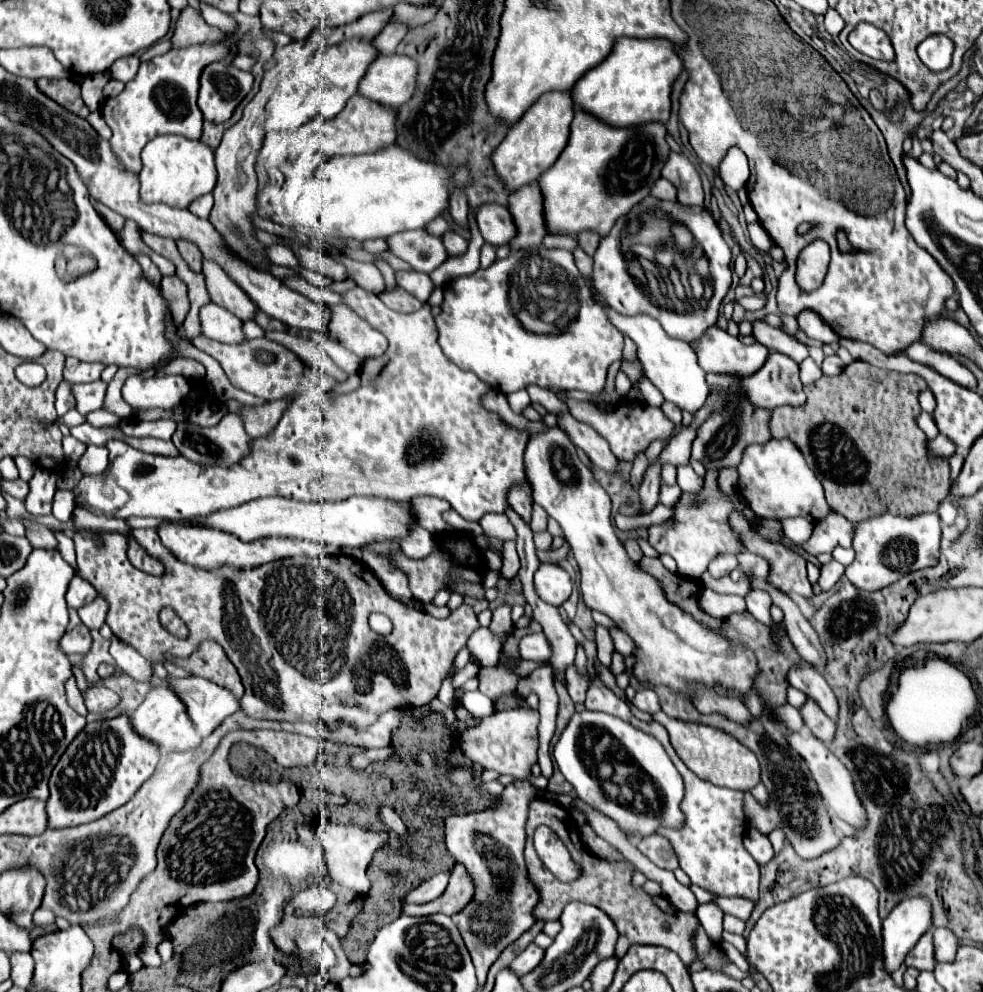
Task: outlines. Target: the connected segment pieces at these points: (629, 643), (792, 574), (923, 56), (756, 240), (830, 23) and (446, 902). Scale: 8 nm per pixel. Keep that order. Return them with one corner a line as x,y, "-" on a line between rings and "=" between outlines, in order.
612,629
610,635
612,635
612,639
614,639
614,647
616,647
618,653
622,653
624,657
628,657
628,655
634,653
636,645
634,645
634,641
632,641
624,631
620,631
620,629
=
738,511
730,515
730,523
732,527
736,527
736,531
744,531
744,535
748,535
748,551
768,561
770,565
770,573
766,577
768,585
774,585
786,595
796,593
806,599
814,595
812,585
808,583
806,577
806,561
800,555
788,551
786,547
772,547
770,543
764,543
764,539
752,539
752,531
746,525
744,515
740,515
=
946,35
928,37
922,45
918,45
917,53
922,63
934,72
944,71
952,65
954,43
=
750,223
750,225
748,225
748,233
750,233
750,241
752,241
752,245
754,245
756,249
760,249
760,251
770,251
772,239
770,239
770,235
760,227
760,223
=
828,9
828,13
824,15
824,25
826,25
826,31
828,31
832,37
836,37
836,35
842,31
844,21
840,19
840,15
838,15
836,9
=
454,865
450,883
448,883
446,891
436,901
430,901
430,903
420,905
420,907
410,909
410,911
408,911
408,903
404,903
402,915
408,915
408,913
410,915
430,915
430,913
454,915
454,913
462,911
470,899
472,899
472,879
468,879
468,873
464,871
464,867

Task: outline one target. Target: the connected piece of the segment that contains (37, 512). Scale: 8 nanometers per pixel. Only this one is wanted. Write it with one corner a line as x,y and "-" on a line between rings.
36,469
34,477
28,481
30,493
24,501
26,511
34,517
50,515
52,513
52,497
56,493
56,473

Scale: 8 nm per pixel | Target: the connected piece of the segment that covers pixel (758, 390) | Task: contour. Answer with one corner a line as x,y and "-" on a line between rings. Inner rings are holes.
770,353
760,371
746,377
742,387
756,407
776,409
782,405
804,405
798,363
784,353

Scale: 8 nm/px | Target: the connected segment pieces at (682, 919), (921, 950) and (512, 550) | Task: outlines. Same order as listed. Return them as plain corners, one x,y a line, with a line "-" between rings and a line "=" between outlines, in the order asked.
534,799
530,803
528,823
526,823
526,833
528,833
526,847
532,847
532,835
538,825
548,825
562,839
562,843
572,853
572,859
576,859
576,863
580,867
584,867
584,873
580,879
576,879
572,883
562,883
542,865
542,861
538,861
536,853
524,851
530,879
540,889
540,903
534,909
536,919
554,921
560,917
562,909
570,901
582,901
582,903
590,903
590,905
600,907
616,923
618,933
620,933
618,945
616,945
618,957
624,957
624,953
632,945
660,945
660,947
674,951
682,959
682,963
686,963
686,965
696,959
696,949
692,949
692,941
694,941
694,931
696,931
698,919
692,913
682,913
666,897
652,897
642,887
634,887
632,885
632,873
634,873
632,863
628,863
628,861
612,861
610,863
606,859
598,859
598,857
590,855
580,841
580,833
576,829
574,819
570,817
570,813
566,819
566,811
562,807
558,807
556,803
548,801
548,799
=
932,929
924,933
916,943
916,947
908,953
906,965
918,971
934,971
936,959
934,959
934,945
932,945
=
506,541
504,549
502,549
502,569
500,569
502,577
504,579
516,577
518,567
520,567
520,563
518,563
518,555
516,555
516,545
514,545
514,541

